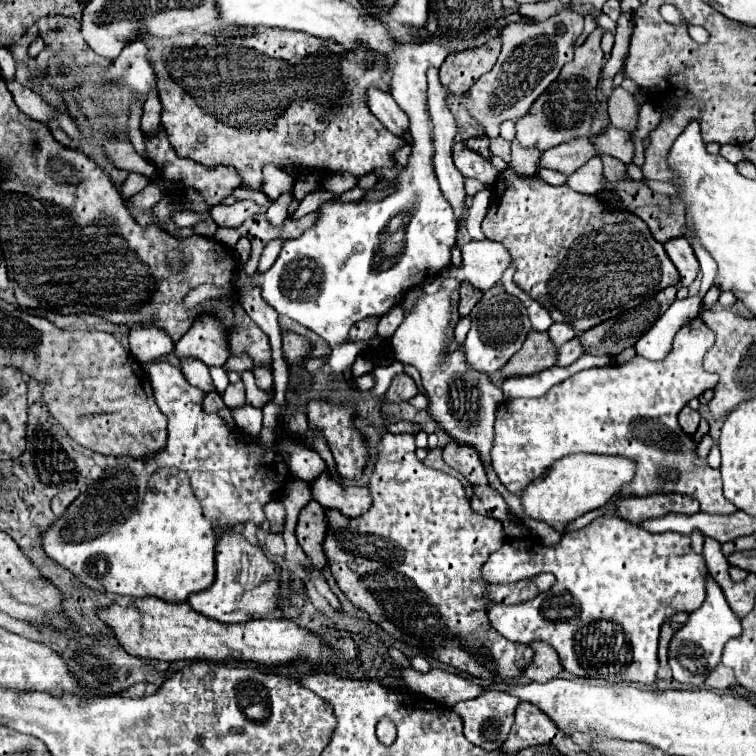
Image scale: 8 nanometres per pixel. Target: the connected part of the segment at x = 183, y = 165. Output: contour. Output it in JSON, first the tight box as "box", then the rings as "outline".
{"box":[145,128,241,206],"outline":[[[159,128],[159,130],[161,130],[161,132],[159,132],[157,136],[145,138],[145,142],[147,142],[147,154],[149,154],[149,160],[157,166],[159,174],[161,174],[163,178],[167,178],[167,180],[173,180],[173,190],[175,190],[175,192],[183,192],[185,188],[195,188],[195,190],[199,190],[199,192],[203,194],[203,198],[207,200],[209,206],[215,206],[215,204],[219,204],[223,198],[227,198],[233,188],[241,186],[241,180],[239,180],[235,168],[231,168],[231,166],[215,166],[213,169],[208,169],[203,166],[203,164],[191,160],[191,158],[179,158],[179,156],[175,154],[173,146],[169,144],[169,140],[167,140],[163,128]]]}

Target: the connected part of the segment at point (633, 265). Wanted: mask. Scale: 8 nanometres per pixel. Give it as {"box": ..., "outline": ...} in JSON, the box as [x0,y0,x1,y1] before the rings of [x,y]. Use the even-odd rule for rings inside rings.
{"box":[481,170,679,332],"outline":[[[503,170],[491,190],[491,206],[481,230],[489,240],[497,240],[513,254],[517,272],[513,282],[533,300],[547,308],[553,322],[565,322],[575,332],[585,332],[603,320],[615,318],[643,300],[653,298],[667,286],[679,284],[679,272],[657,242],[647,224],[627,212],[603,212],[601,202],[589,194],[579,194],[567,186],[549,186],[533,176],[525,178],[513,170]]]}

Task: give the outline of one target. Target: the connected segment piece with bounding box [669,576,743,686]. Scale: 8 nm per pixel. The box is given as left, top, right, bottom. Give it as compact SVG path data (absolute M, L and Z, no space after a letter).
M707 576L707 600L699 610L695 610L689 620L675 632L669 646L669 666L673 670L673 678L683 684L701 686L705 682L705 674L709 674L721 658L721 650L727 640L737 638L743 632L741 620L729 608L721 588Z

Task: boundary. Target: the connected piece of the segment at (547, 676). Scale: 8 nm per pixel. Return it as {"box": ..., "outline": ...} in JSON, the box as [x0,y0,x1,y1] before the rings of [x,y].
{"box":[523,642,563,682],"outline":[[[533,642],[531,648],[533,648],[535,656],[533,656],[531,664],[523,672],[529,680],[547,682],[547,680],[551,680],[551,678],[555,678],[555,676],[559,676],[563,672],[559,656],[557,656],[557,652],[549,644]]]}

